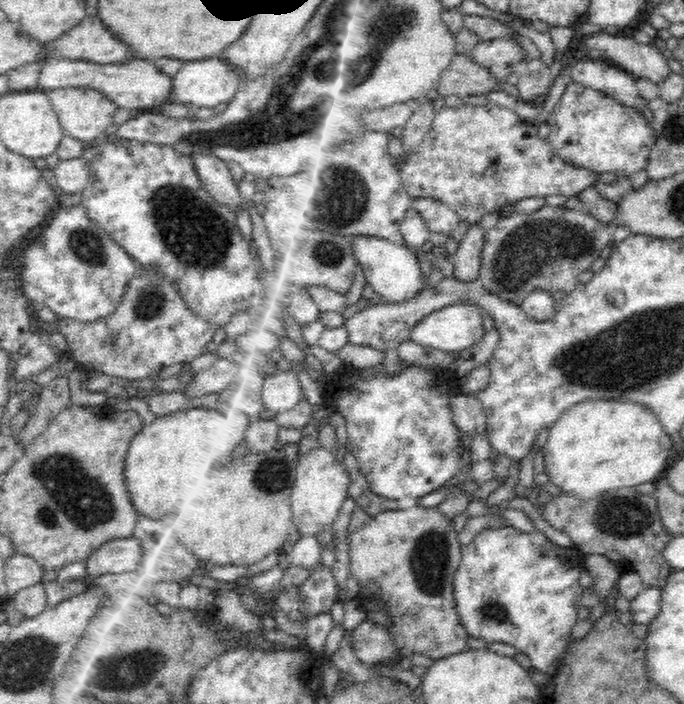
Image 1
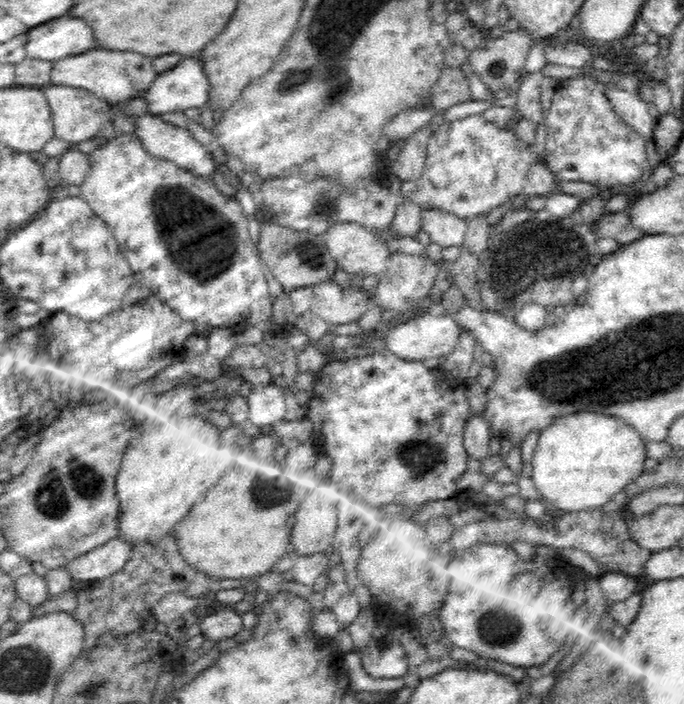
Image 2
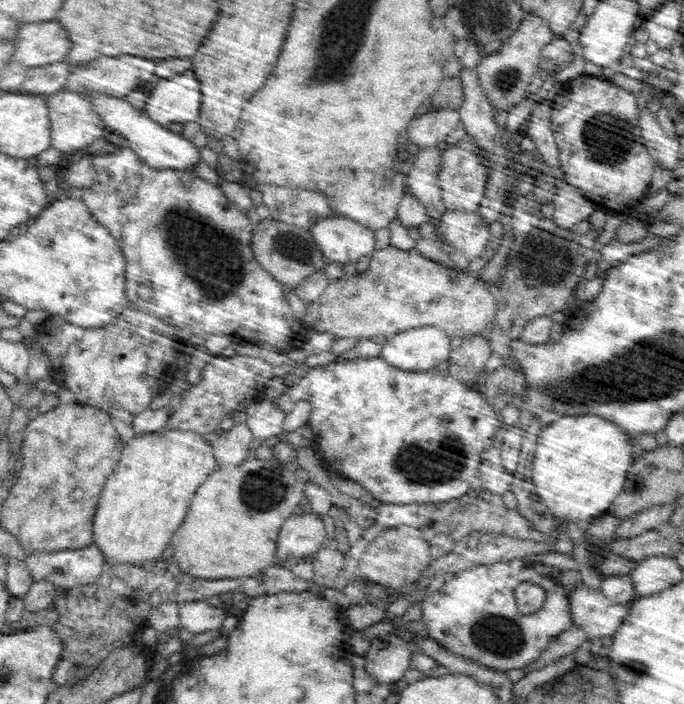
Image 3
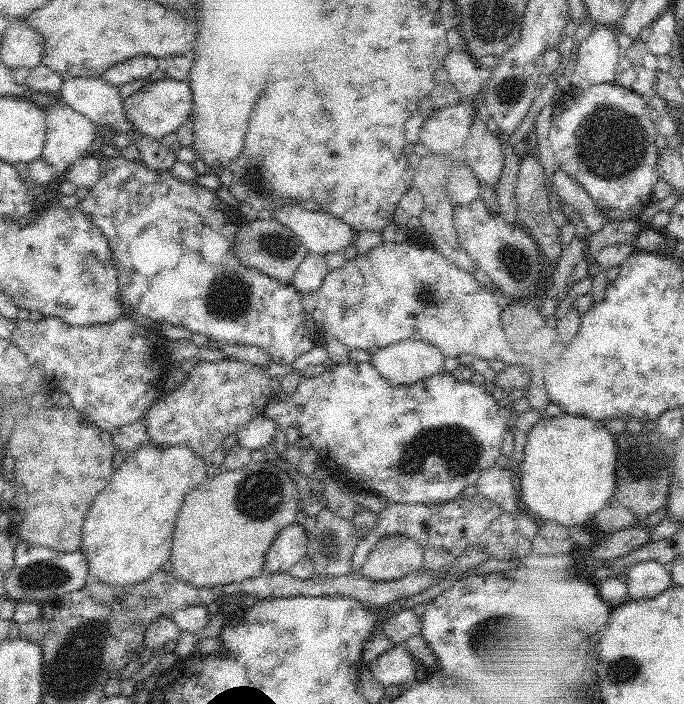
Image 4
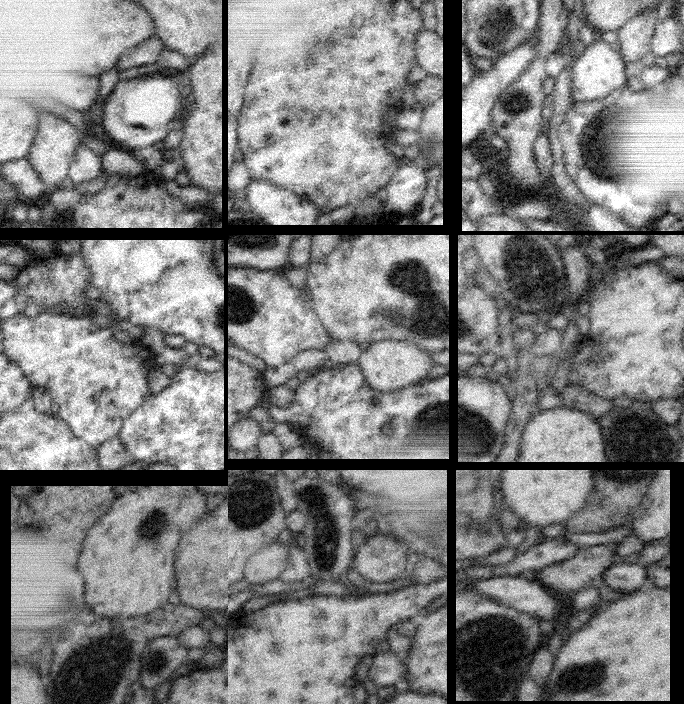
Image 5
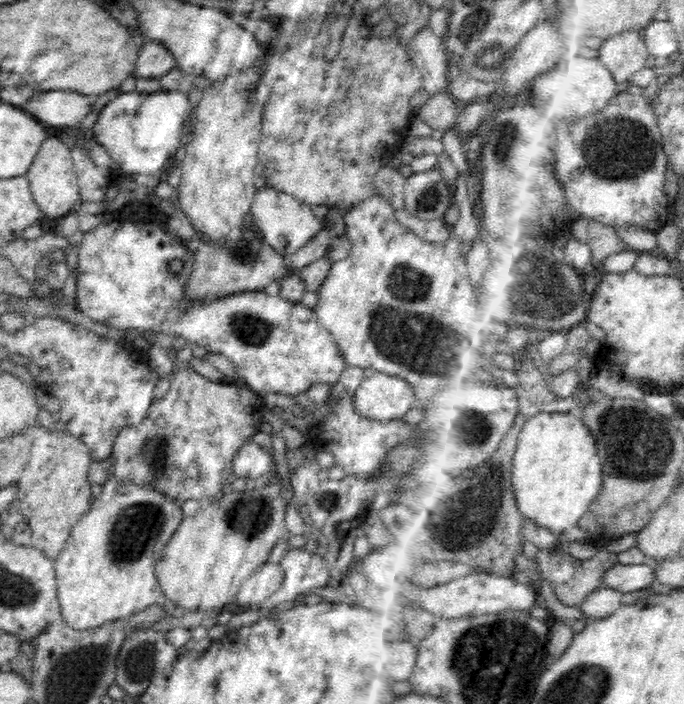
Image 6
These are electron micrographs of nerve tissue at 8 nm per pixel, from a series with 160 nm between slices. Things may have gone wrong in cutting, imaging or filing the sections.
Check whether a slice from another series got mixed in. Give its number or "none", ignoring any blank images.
none

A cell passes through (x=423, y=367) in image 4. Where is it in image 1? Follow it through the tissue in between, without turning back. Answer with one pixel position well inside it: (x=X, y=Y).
(x=460, y=326)

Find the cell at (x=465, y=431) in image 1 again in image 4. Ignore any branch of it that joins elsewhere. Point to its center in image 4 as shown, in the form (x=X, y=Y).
(x=496, y=484)

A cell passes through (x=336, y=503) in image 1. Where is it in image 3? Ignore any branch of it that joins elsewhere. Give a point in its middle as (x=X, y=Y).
(x=303, y=534)

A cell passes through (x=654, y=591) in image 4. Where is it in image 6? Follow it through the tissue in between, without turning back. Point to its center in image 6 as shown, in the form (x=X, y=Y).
(x=624, y=579)

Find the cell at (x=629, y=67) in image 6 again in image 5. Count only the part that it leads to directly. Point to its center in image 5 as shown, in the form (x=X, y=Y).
(x=634, y=38)

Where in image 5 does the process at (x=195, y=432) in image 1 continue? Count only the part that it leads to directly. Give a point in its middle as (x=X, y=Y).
(x=128, y=562)

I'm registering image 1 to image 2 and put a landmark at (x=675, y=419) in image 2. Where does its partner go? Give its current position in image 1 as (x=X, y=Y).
(x=683, y=415)

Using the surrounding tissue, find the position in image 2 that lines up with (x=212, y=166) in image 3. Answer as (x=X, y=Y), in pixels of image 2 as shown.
(x=207, y=164)

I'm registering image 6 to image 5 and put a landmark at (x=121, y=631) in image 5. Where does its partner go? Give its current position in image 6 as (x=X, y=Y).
(x=108, y=622)

